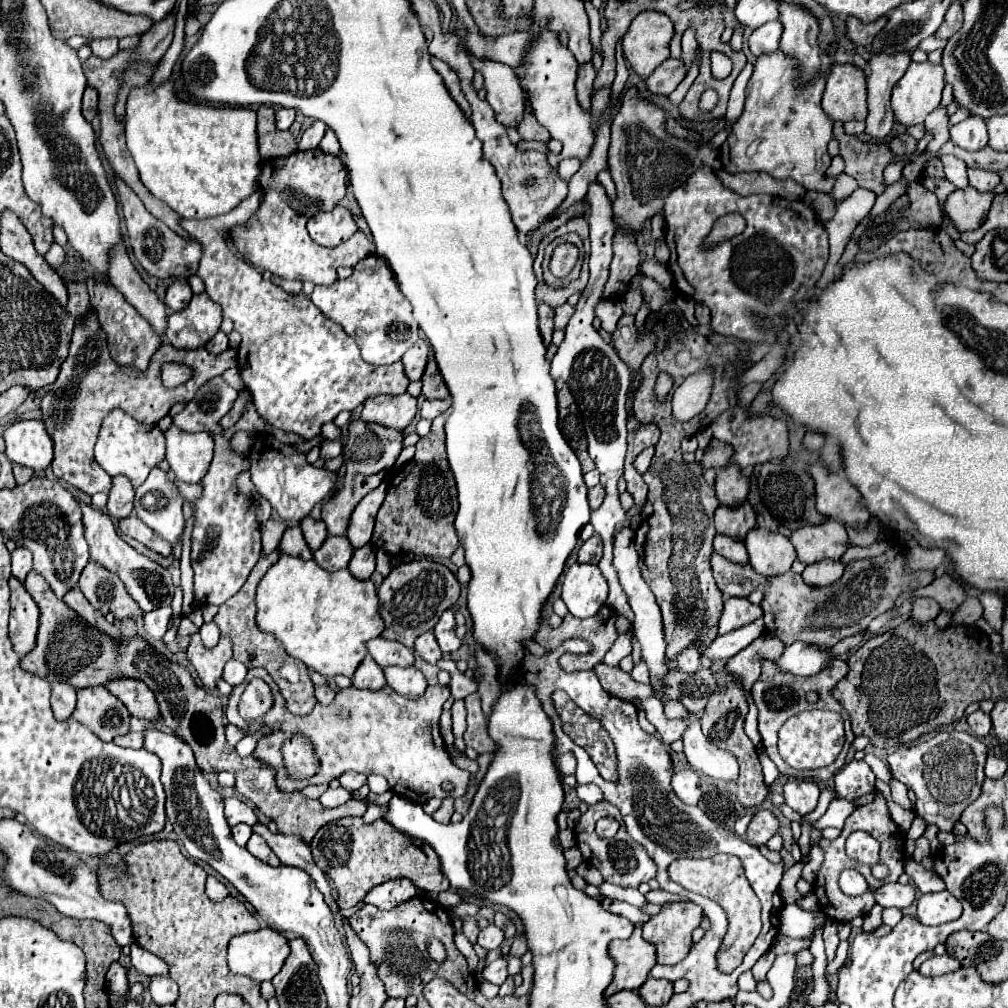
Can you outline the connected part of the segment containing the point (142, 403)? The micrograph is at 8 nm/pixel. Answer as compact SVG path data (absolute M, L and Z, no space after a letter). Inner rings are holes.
M91 312L83 322L77 322L69 356L61 366L59 378L49 386L41 404L43 422L55 442L55 458L51 462L53 474L89 496L95 492L109 492L111 476L95 462L93 456L93 446L99 438L99 430L107 414L115 408L121 408L141 424L157 424L163 416L169 414L171 406L175 406L177 402L183 404L191 402L195 392L205 382L209 382L215 376L221 376L227 368L235 366L237 366L237 350L233 348L213 356L205 348L175 350L173 346L165 344L155 352L151 366L145 372L119 368L111 360L107 350L107 340L103 338L103 330L97 322L95 312ZM175 360L191 364L191 368L197 372L195 380L187 382L187 386L181 386L179 390L163 390L159 366L163 362L175 362Z

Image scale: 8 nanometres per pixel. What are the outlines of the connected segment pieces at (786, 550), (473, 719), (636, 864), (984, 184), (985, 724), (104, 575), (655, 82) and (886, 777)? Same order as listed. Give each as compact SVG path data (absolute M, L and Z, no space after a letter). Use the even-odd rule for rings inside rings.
M763 528L751 530L745 538L745 546L749 552L749 564L761 576L781 576L791 570L797 554L791 542L777 532L769 532Z
M469 694L465 698L465 708L467 708L467 730L463 734L465 744L475 748L479 754L481 752L493 752L495 744L491 738L487 738L487 726L485 726L485 714L481 710L481 702L477 694Z
M601 800L601 802L589 806L587 812L581 814L581 818L579 818L575 830L581 830L583 840L585 840L585 844L587 844L589 850L591 850L591 858L587 858L587 864L595 866L595 868L603 874L605 882L613 882L613 884L621 884L621 886L639 886L641 882L649 882L651 878L655 878L655 874L657 874L655 862L647 856L647 850L643 850L643 846L641 846L639 842L635 842L635 840L627 834L623 816L621 816L621 812L619 812L617 806L609 804L607 800ZM603 816L615 816L617 822L621 824L619 832L617 832L613 838L609 838L609 840L603 840L603 838L599 838L599 836L595 834L595 822L597 822L599 818L603 818Z
M967 168L967 174L969 174L969 184L981 192L987 192L987 190L993 190L999 182L1001 182L1001 176L997 172L991 172L991 170L979 170L979 168Z
M981 710L969 714L969 716L967 716L967 724L969 724L969 728L971 728L971 734L975 734L977 738L987 736L989 730L991 730L989 714L985 714L985 712L981 712Z
M89 562L79 578L79 588L89 600L89 604L99 610L101 614L113 614L115 618L131 618L137 620L143 612L137 606L135 600L127 594L123 582L115 578L109 570L103 570L103 566L97 566L95 562Z
M667 58L659 66L659 70L655 70L655 74L647 78L647 88L653 94L671 94L683 78L685 78L683 62L675 58Z
M865 754L863 762L867 762L867 764L871 766L871 770L875 772L875 776L877 776L879 780L883 780L883 782L889 782L889 780L891 780L891 772L889 772L887 764L883 764L877 756L873 756L873 754Z

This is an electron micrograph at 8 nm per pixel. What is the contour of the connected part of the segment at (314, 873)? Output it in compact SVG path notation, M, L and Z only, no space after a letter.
M257 822L253 826L253 832L259 834L259 836L263 836L267 840L267 844L271 846L271 850L279 856L281 864L285 864L285 866L297 866L297 868L303 868L305 872L309 872L311 878L315 880L317 888L325 894L325 900L329 902L329 908L333 912L337 910L337 904L331 898L331 886L329 886L325 874L321 872L321 868L315 866L311 850L309 850L307 842L301 836L287 836L283 832L271 832L263 822Z

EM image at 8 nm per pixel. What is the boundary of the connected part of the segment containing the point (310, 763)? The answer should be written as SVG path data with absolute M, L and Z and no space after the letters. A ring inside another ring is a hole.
M301 734L285 740L283 766L291 778L311 778L319 770L319 758L311 746L311 740Z

